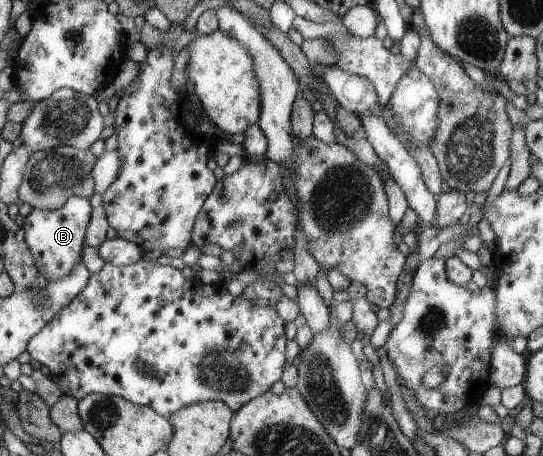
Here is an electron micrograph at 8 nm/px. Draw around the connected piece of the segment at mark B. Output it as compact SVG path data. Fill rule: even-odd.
M71 196L66 204L59 210L32 209L25 219L22 227L24 238L31 250L35 265L39 273L48 282L61 280L74 271L81 261L81 251L85 247L85 229L89 225L89 215L92 207L89 199L81 199L81 196Z

